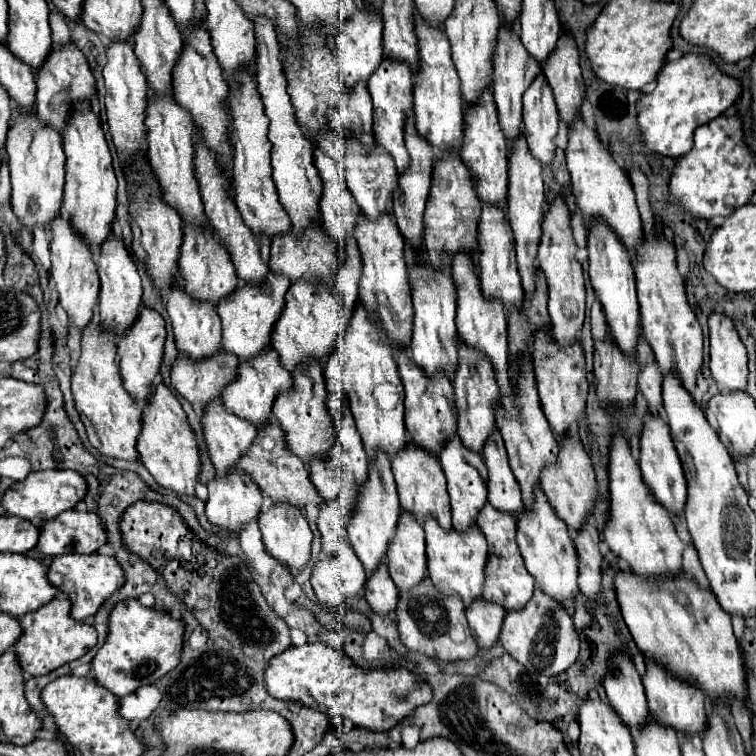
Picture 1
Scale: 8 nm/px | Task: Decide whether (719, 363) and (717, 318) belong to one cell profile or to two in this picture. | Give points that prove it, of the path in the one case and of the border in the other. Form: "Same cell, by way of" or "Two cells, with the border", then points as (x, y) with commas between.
Same cell, by way of (715, 335)

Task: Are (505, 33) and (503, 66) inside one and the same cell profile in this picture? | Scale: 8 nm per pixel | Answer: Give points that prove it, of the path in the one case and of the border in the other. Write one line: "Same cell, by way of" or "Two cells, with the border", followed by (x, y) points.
Same cell, by way of (503, 50)

